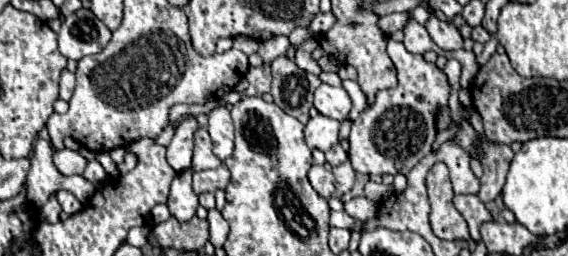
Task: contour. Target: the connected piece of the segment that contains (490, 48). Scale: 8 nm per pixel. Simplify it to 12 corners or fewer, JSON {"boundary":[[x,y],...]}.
{"boundary":[[491,38],[477,56],[480,66],[496,52],[499,41]]}

